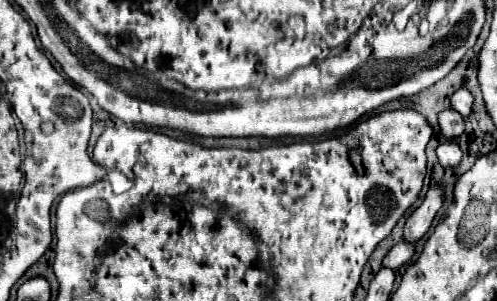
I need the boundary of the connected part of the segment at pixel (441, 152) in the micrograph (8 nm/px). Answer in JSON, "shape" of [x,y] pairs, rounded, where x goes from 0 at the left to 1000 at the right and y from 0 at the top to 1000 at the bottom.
{"shape":[[[895,468],[879,488],[879,528],[883,528],[887,555],[895,555],[895,561],[899,555],[915,561],[928,542],[928,522],[932,522],[932,508],[915,468]]]}

